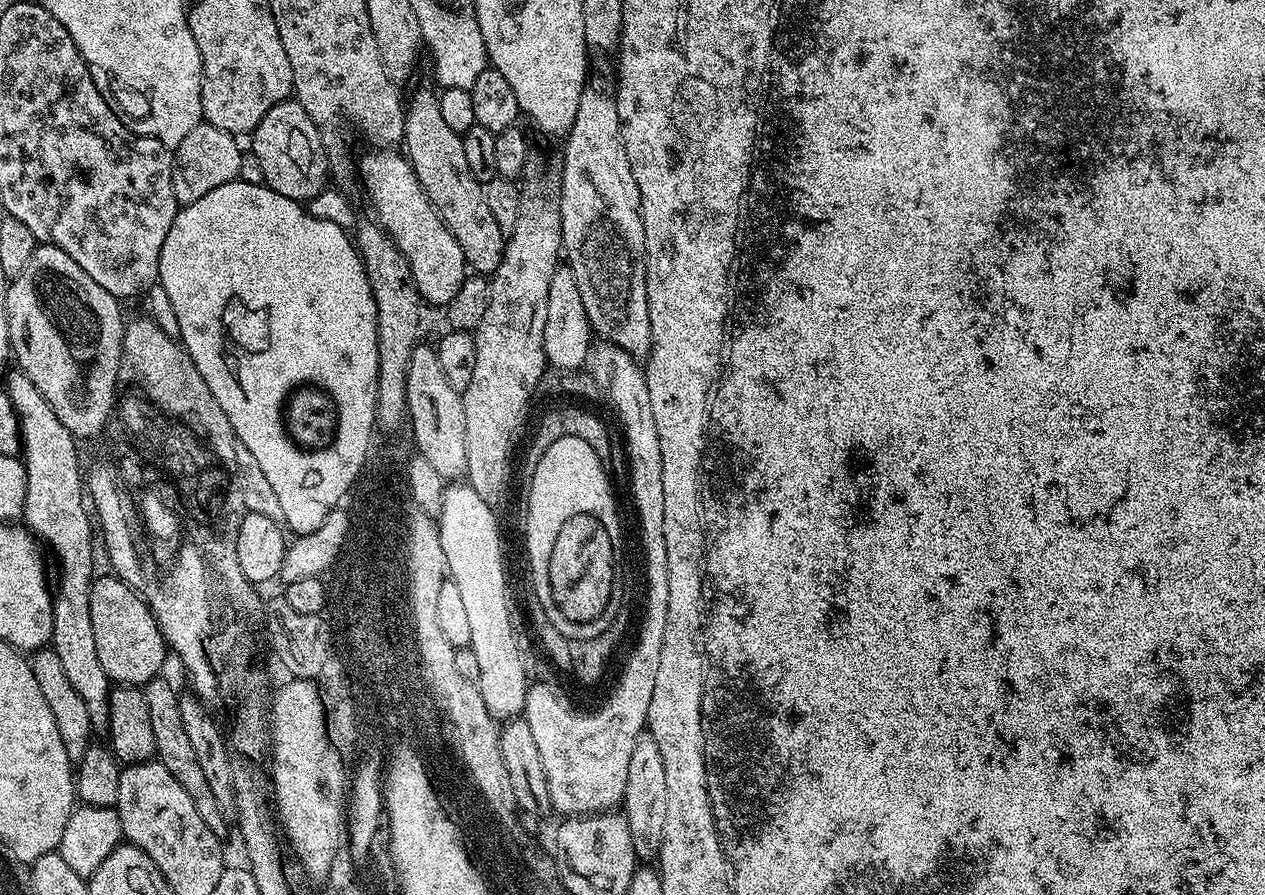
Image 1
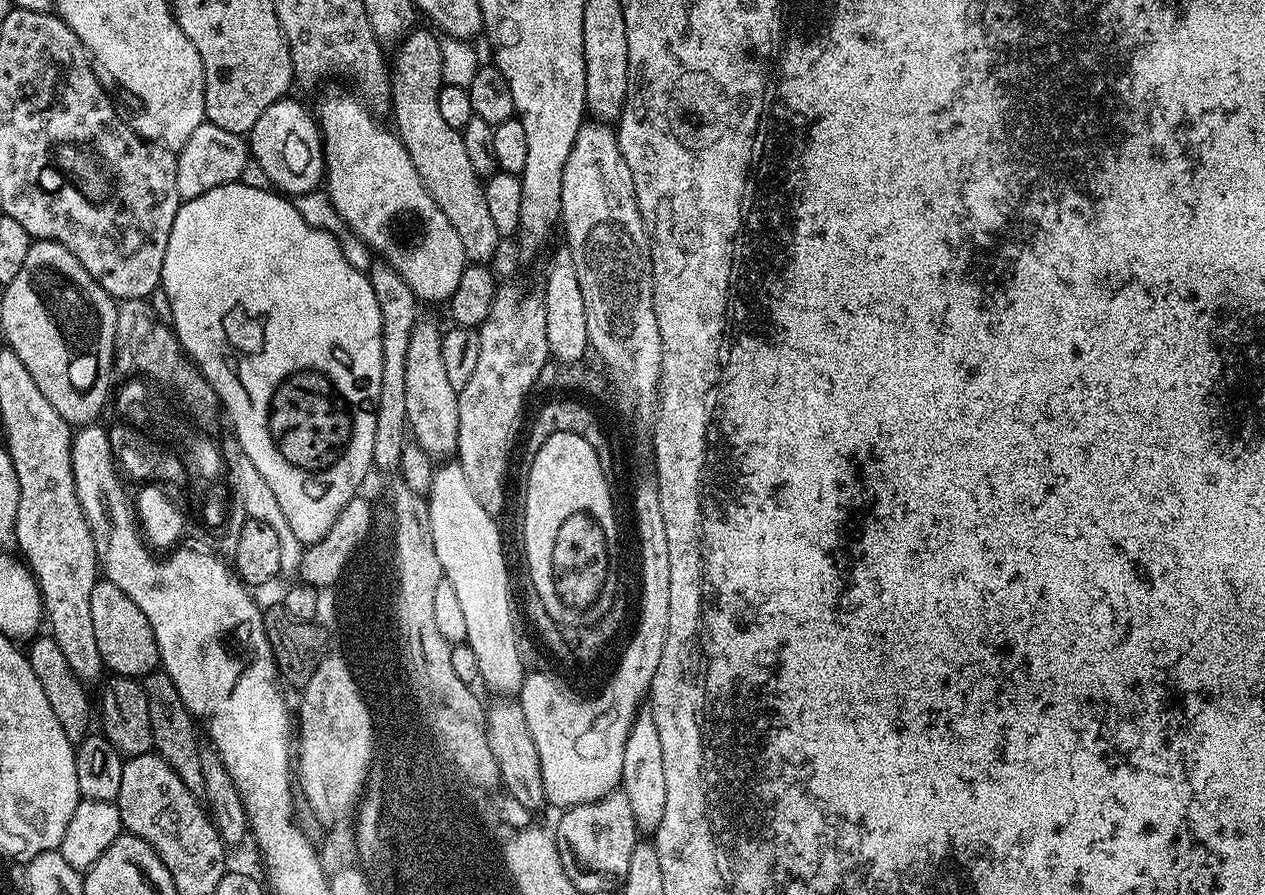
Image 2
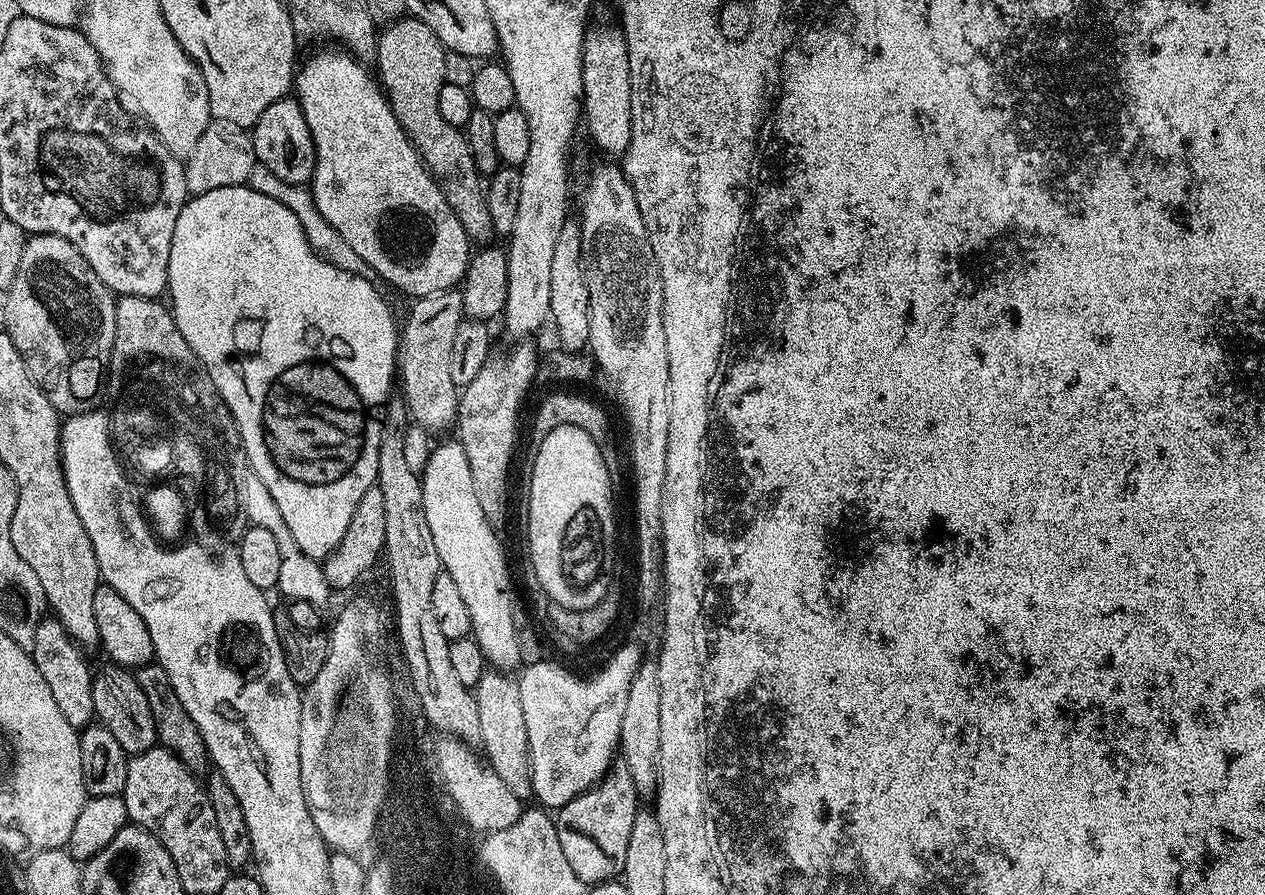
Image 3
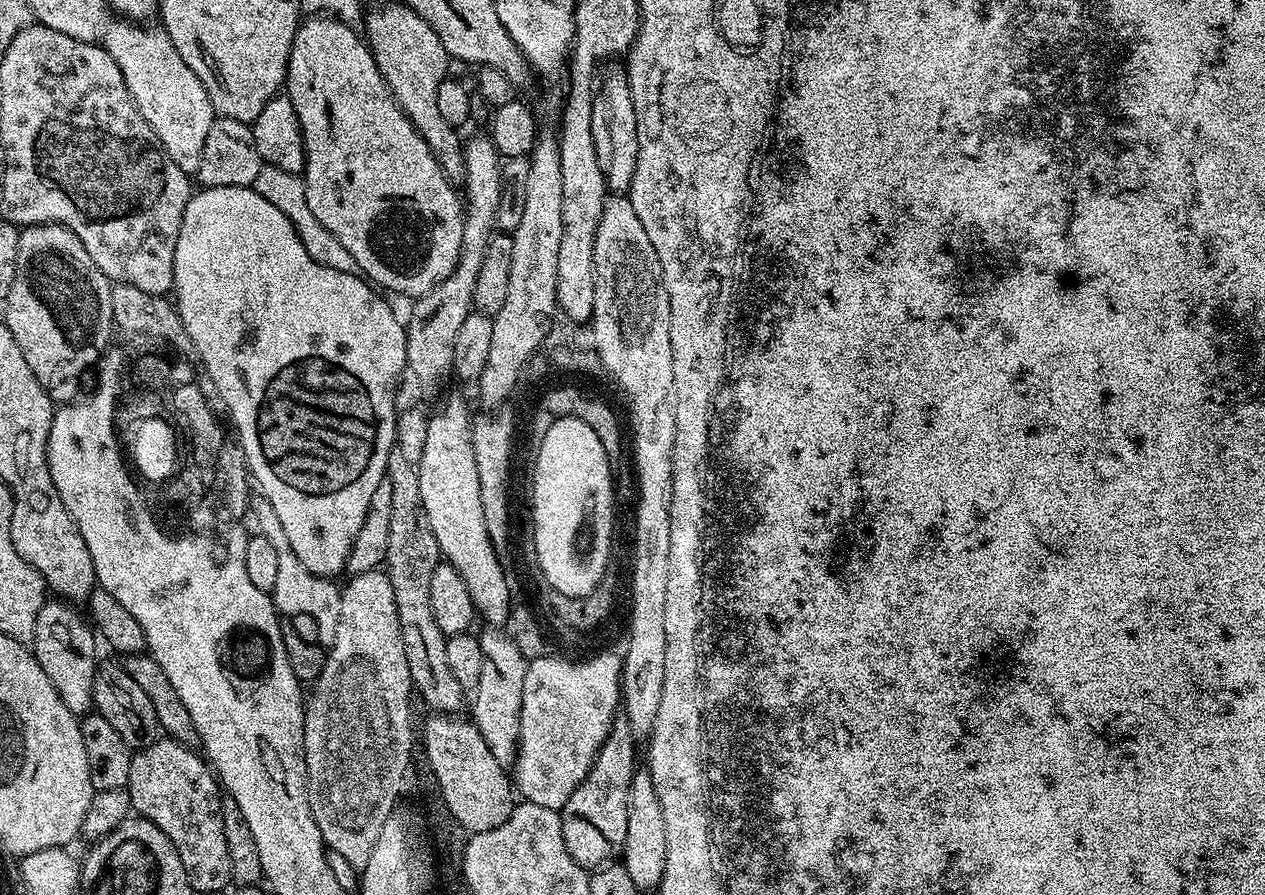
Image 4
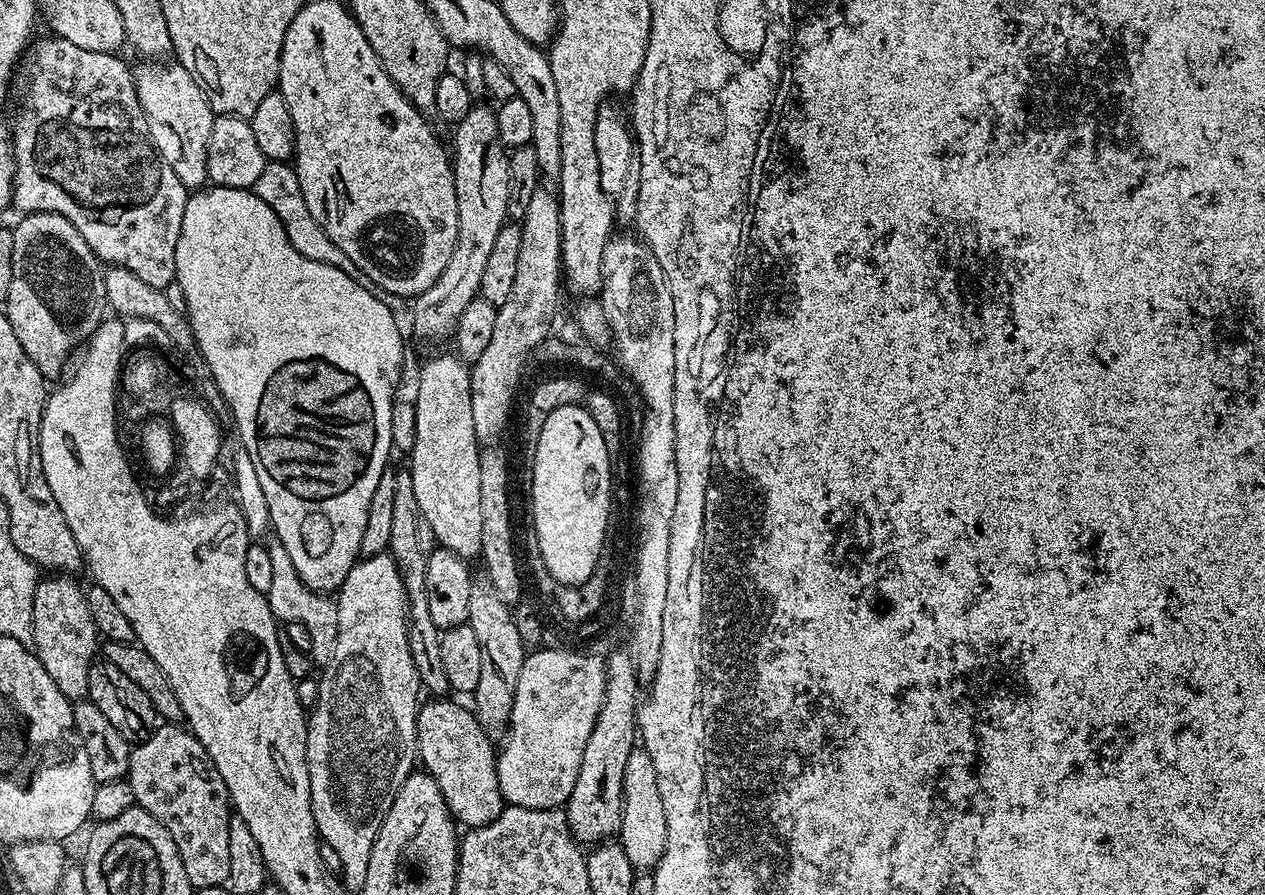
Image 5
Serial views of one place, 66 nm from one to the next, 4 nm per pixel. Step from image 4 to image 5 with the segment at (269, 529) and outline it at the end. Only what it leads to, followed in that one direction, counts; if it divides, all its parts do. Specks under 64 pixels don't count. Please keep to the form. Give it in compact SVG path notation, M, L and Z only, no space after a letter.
M279 547L278 557L273 559L273 577L266 595L270 610L276 615L277 621L284 623L285 620L288 624L301 624L304 627L304 632L308 635L306 648L313 665L317 669L331 669L335 665L338 650L338 610L331 599L317 598L312 589L307 588L298 572L294 570L290 554L286 554L282 547Z

